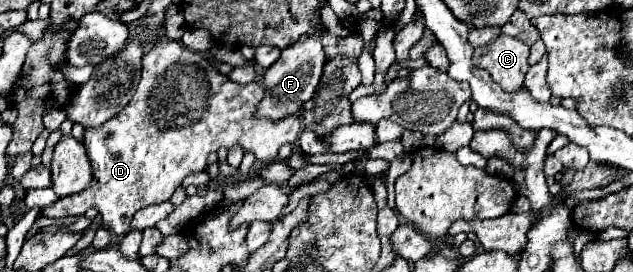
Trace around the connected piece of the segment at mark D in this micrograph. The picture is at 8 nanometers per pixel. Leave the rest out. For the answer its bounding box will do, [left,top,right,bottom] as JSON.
[42,37,302,235]

